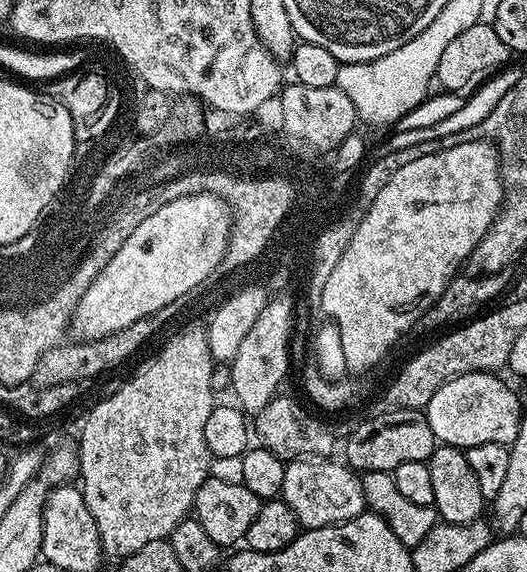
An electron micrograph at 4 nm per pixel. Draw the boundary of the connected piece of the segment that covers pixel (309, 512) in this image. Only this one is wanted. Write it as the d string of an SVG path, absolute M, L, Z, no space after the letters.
M301 458L294 462L288 462L285 469L285 481L283 482L282 500L293 509L300 528L332 527L334 523L344 523L353 517L362 515L365 510L363 502L363 484L360 476L346 462L334 463L334 458Z

